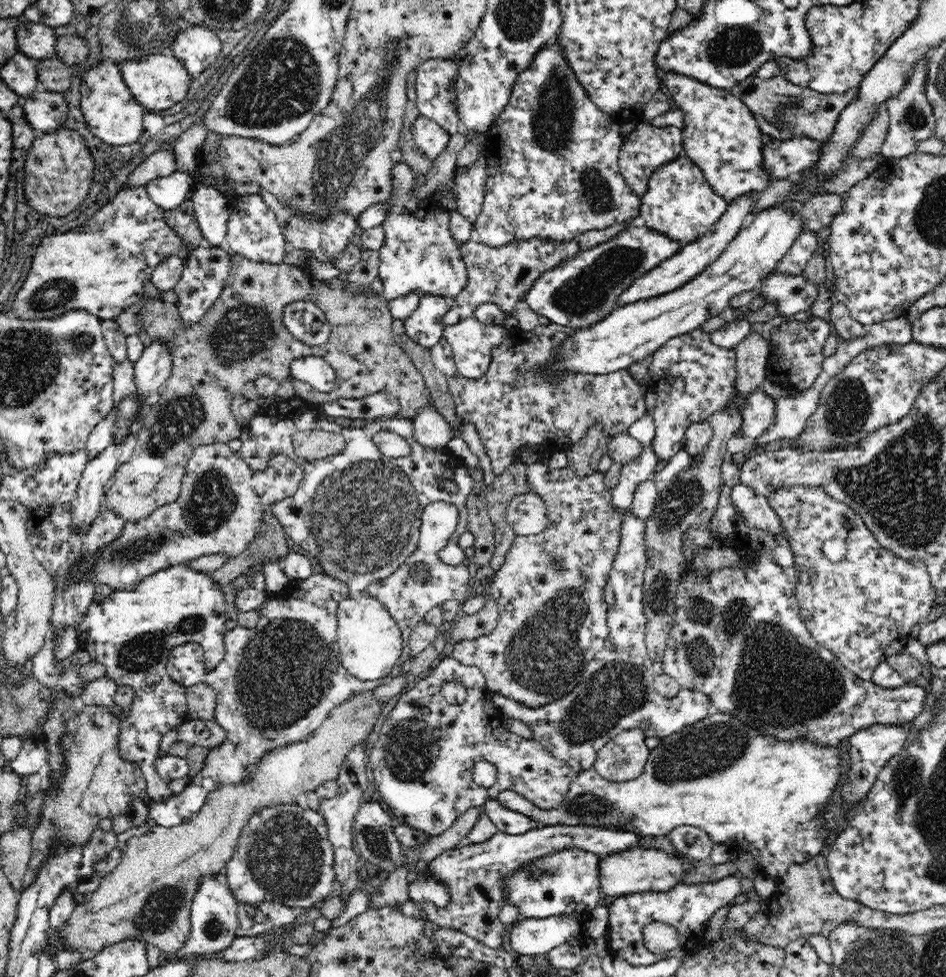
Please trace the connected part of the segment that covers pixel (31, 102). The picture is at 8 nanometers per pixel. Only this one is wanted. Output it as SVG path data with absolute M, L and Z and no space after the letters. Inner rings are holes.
M37 89L20 104L28 123L38 133L63 128L68 118L68 103L61 93Z

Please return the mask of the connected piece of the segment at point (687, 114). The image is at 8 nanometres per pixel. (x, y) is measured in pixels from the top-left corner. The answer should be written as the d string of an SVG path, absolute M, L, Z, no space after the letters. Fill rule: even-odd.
M676 72L664 73L662 82L666 84L672 95L672 104L682 111L683 154L690 158L691 163L702 169L705 181L712 187L712 190L726 199L726 204L734 202L742 195L761 193L772 182L772 176L769 176L770 168L766 166L761 143L762 132L748 106L737 96L732 93L728 94L728 89L716 88Z

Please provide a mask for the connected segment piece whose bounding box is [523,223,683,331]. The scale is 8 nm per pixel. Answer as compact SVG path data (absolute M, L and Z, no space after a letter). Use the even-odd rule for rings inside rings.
M635 223L622 230L612 240L590 250L577 252L556 268L536 278L531 289L523 294L524 302L549 322L569 326L574 330L587 329L606 318L618 303L618 296L634 284L635 279L657 267L663 260L676 255L682 244L665 233Z

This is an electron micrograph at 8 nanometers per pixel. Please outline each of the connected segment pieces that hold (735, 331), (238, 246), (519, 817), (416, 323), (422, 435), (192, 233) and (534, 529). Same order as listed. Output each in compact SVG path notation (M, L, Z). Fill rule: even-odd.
M756 293L750 304L738 309L738 318L734 322L724 323L718 330L710 333L713 343L720 348L734 349L750 332L751 324L747 322L747 314L764 306L765 300Z
M258 194L240 195L233 199L231 205L233 212L227 222L225 247L254 262L284 263L290 244L284 239L276 214L262 201L262 197Z
M497 798L487 800L482 807L485 810L485 816L494 822L497 830L506 834L525 833L530 829L542 826L525 814L508 810L508 808L502 806L502 803Z
M436 294L422 295L418 306L403 325L406 334L416 343L432 348L438 340L442 340L444 315L450 308L450 299Z
M422 408L412 419L415 440L429 450L446 449L457 435L435 408Z
M190 194L182 205L165 211L164 221L171 229L176 231L178 238L182 239L181 248L186 251L207 246L207 240L202 236L200 227L195 219Z
M534 492L516 495L504 517L512 531L520 536L532 536L546 530L547 509Z

